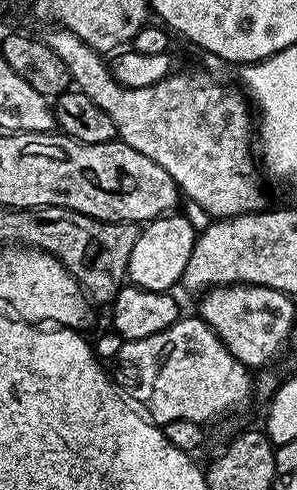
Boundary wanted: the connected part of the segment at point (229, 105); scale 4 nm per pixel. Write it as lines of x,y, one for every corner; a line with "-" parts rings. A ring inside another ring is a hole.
64,29
50,31
53,32
47,35
48,45
67,65
76,90
91,97
115,121
120,142
130,143
143,157
151,157
155,165
163,165
186,200
198,202
214,220
262,210
262,172
255,158
255,119
240,90
224,87
205,71
180,69
155,85
147,85
147,89
120,87
112,77
110,64
101,60
102,52
79,41
75,33

